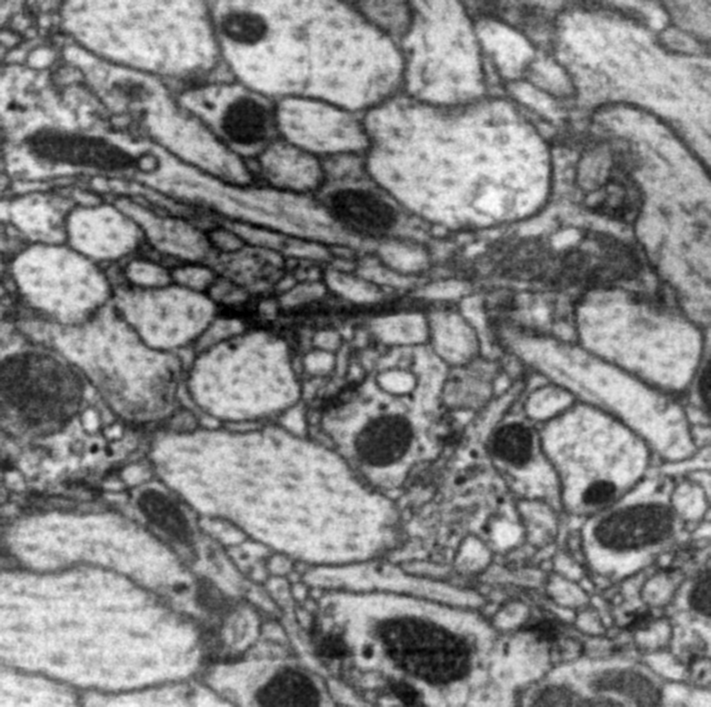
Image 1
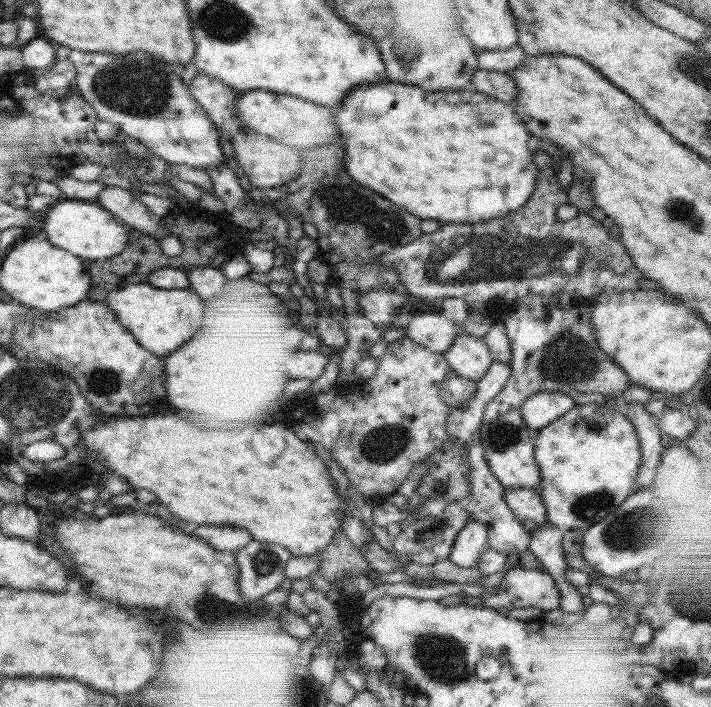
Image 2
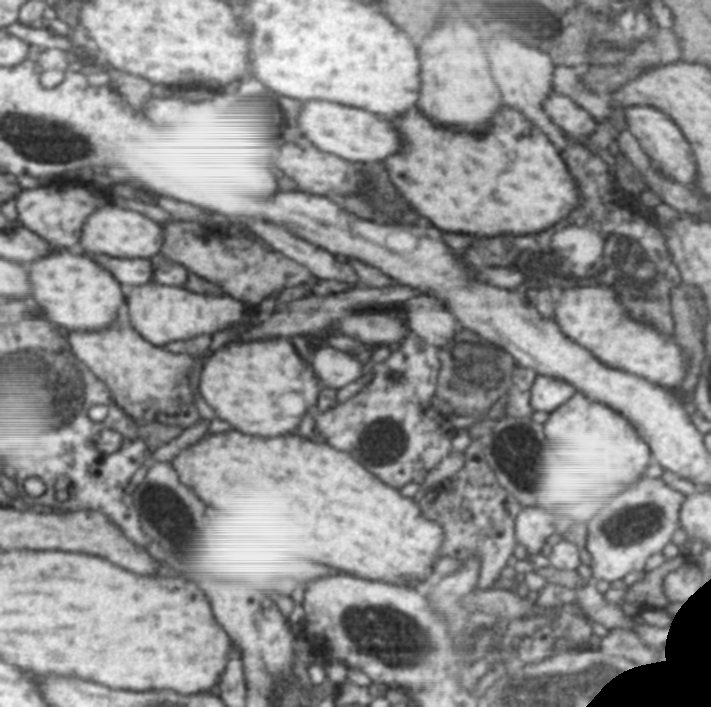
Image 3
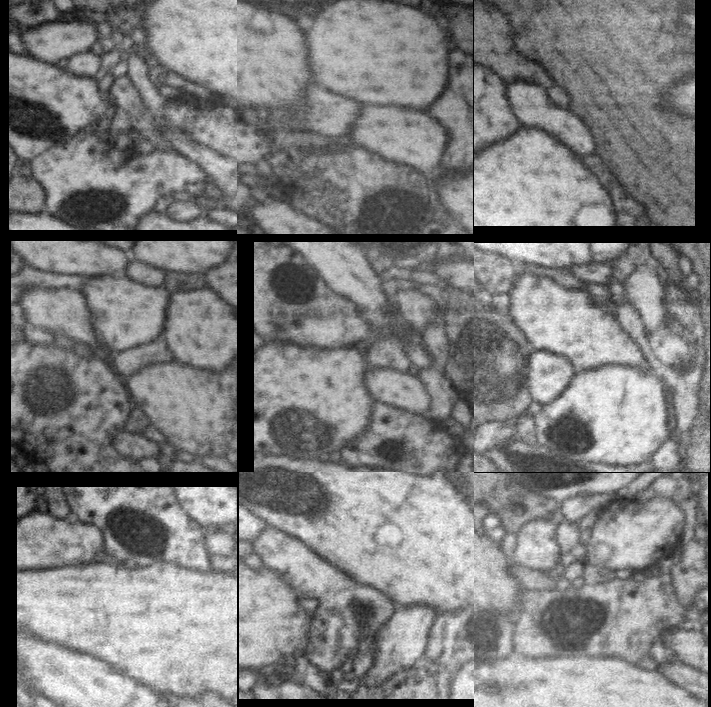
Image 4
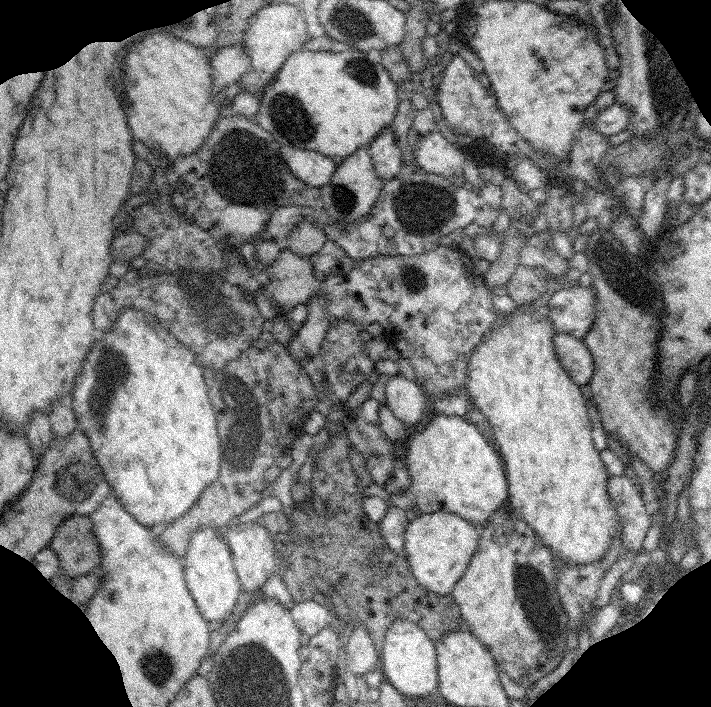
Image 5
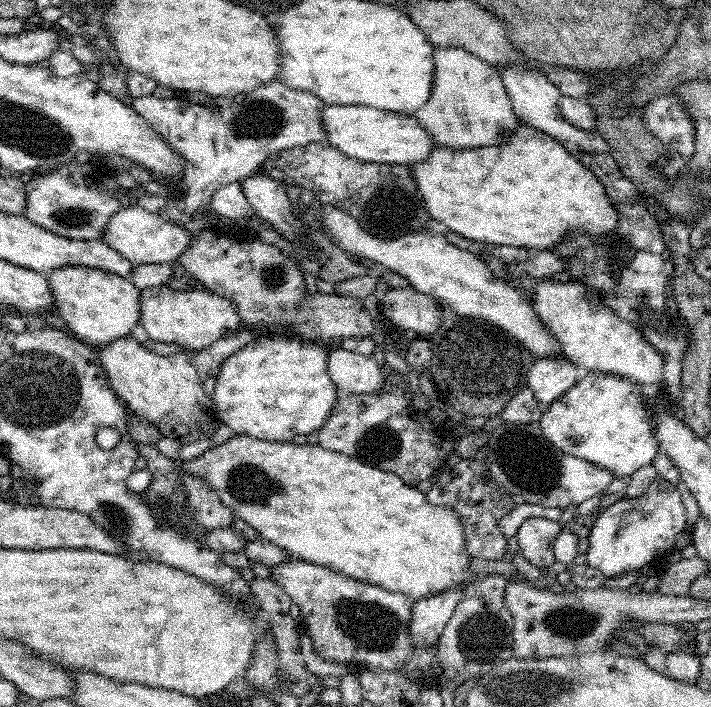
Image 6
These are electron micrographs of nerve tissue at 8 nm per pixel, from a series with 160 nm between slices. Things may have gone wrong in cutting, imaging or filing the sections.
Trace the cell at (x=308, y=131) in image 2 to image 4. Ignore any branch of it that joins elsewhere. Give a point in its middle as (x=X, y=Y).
(x=407, y=136)

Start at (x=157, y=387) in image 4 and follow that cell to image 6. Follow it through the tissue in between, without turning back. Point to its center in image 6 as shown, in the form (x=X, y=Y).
(x=176, y=392)

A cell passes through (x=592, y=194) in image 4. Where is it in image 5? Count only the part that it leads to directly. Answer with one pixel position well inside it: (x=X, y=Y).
(x=139, y=379)

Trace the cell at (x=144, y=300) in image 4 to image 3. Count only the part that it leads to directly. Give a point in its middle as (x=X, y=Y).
(x=79, y=295)

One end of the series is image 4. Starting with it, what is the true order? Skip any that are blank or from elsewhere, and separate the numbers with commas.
4, 6, 3, 1, 2, 5

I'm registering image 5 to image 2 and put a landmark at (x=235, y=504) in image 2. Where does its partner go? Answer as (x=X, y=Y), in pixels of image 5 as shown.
(x=548, y=371)

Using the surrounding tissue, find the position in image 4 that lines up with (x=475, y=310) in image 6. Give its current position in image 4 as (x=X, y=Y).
(x=474, y=317)

